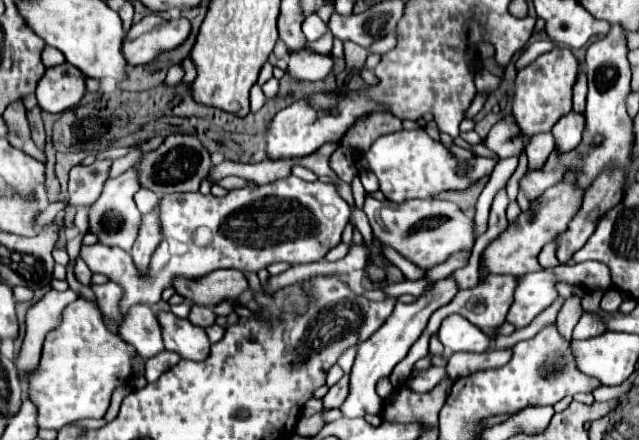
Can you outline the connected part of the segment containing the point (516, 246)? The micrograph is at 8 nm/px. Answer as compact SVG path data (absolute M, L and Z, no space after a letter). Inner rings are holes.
M567 175L559 185L547 189L547 193L543 197L539 197L539 201L533 203L531 215L521 213L517 219L517 225L509 225L495 241L491 241L487 245L487 249L483 251L487 271L501 273L501 275L525 275L531 271L539 271L541 267L537 263L537 255L539 255L541 247L545 243L553 241L553 237L557 233L567 229L567 223L571 221L573 213L579 209L581 197L583 197L583 193L579 189L575 189L571 175Z

